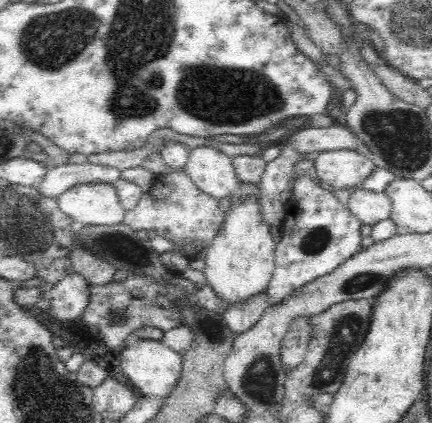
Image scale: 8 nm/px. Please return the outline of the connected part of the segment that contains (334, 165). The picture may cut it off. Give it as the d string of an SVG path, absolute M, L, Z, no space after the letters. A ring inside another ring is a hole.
M342 148L342 150L328 150L321 152L315 159L316 172L321 180L322 186L328 184L334 189L338 190L356 190L362 189L359 186L365 182L365 180L373 173L376 168L373 163L373 159L368 155L358 153L355 150L348 150Z

